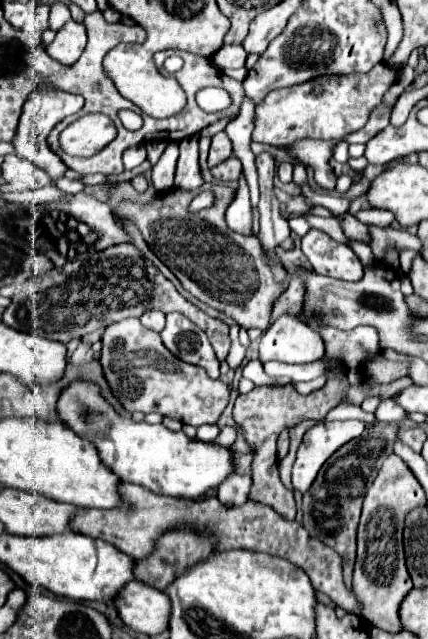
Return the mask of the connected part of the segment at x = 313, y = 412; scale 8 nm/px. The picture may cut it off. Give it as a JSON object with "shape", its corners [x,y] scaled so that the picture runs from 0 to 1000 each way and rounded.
{"shape":[[[771,592],[748,610],[720,617],[720,620],[706,620],[687,610],[687,604],[664,604],[664,607],[593,607],[589,613],[579,617],[561,617],[551,623],[551,632],[547,632],[547,660],[556,670],[565,670],[570,676],[570,689],[579,692],[579,698],[589,701],[593,707],[593,720],[589,720],[589,767],[579,773],[579,782],[593,782],[603,789],[617,789],[617,792],[631,792],[640,795],[654,808],[664,808],[664,814],[687,814],[692,808],[692,786],[687,786],[687,776],[678,767],[664,764],[664,757],[654,754],[654,745],[650,745],[650,714],[645,714],[645,689],[654,682],[654,676],[664,670],[682,670],[692,667],[696,660],[706,657],[752,657],[799,623],[855,623],[855,620],[883,620],[883,623],[925,623],[944,607],[963,604],[963,592],[944,592],[944,595],[925,595],[921,601],[883,601],[883,604],[860,604],[860,601],[836,601],[836,604],[818,604],[808,592]]]}

